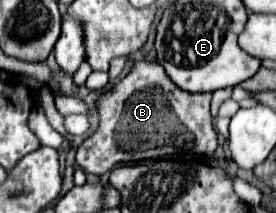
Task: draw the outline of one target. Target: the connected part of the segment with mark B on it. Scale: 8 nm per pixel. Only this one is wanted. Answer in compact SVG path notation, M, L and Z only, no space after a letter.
M138 62L114 90L100 96L100 126L96 134L82 142L76 162L84 172L102 176L116 164L160 158L160 148L164 146L212 154L216 150L216 130L210 116L210 98L212 94L192 94L174 86L160 64Z

